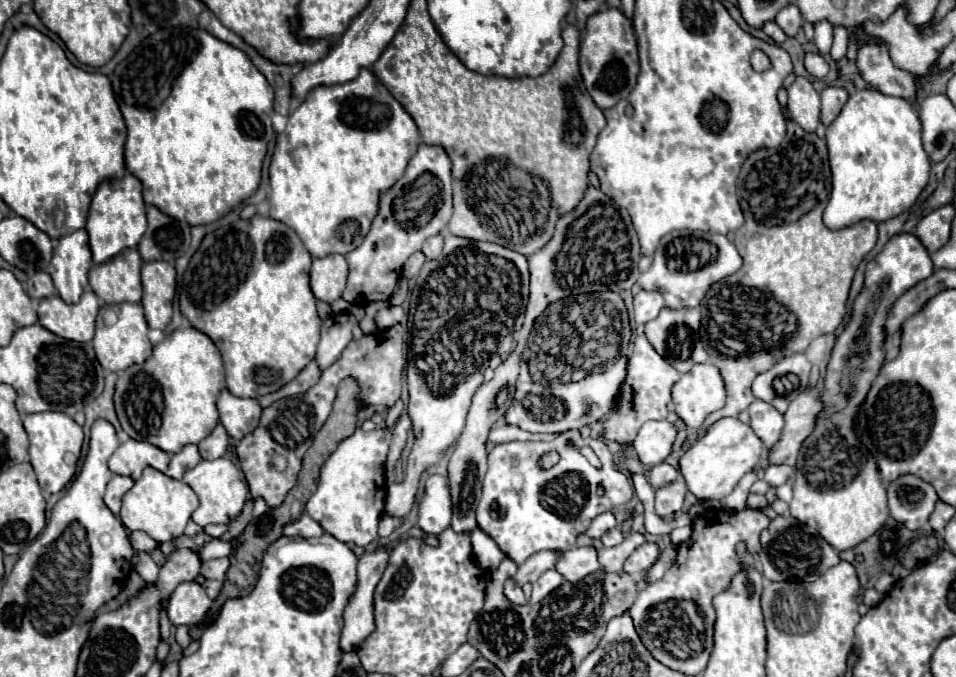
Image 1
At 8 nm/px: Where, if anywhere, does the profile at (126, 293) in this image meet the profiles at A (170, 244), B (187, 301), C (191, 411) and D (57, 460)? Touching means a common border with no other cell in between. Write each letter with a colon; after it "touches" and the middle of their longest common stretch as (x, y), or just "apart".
A: touches (139, 254)
B: apart
C: apart
D: apart

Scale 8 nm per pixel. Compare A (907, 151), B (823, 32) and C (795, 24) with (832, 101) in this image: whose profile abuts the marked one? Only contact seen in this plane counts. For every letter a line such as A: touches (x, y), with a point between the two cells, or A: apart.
A: touches (839, 112)
B: apart
C: apart

